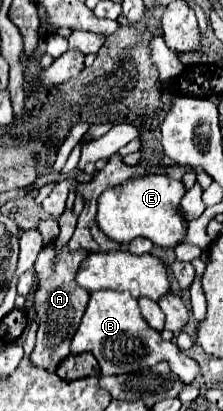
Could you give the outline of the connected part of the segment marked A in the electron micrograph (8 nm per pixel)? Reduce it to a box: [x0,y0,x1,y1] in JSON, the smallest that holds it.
[30,246,90,374]

